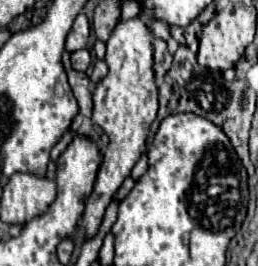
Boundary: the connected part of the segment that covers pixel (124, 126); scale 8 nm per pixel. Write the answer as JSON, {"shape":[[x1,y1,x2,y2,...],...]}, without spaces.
{"shape":[[133,18,129,22,117,22,109,42,105,62,109,66,109,74,95,86,93,92,93,116,91,122,101,126,109,136,109,146,103,152,103,162,97,172,95,188,85,202,85,214,81,218,81,226,85,228,85,238,93,238,101,224,103,212,111,202,117,188,131,174,131,168,141,158,143,146,147,142,153,120,157,118,157,86,153,74,153,34,139,20]]}

